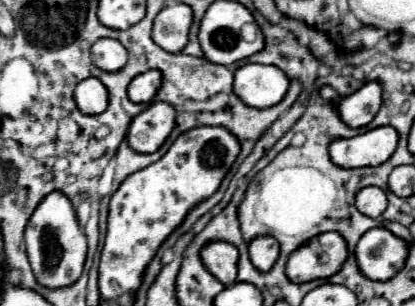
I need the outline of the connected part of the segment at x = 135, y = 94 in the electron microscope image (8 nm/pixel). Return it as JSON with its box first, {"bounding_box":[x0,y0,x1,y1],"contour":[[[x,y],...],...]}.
{"bounding_box":[127,69,163,103],"contour":[[[151,69],[143,75],[137,75],[131,83],[129,83],[129,89],[127,89],[127,95],[133,103],[149,103],[159,87],[163,83],[163,73],[157,71],[157,69]]]}

